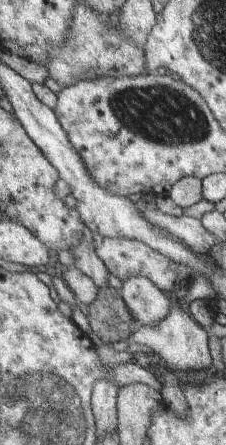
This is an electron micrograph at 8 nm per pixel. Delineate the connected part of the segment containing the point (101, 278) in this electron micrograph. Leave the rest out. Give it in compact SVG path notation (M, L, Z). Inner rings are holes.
M86 228L85 237L81 239L81 244L74 247L71 252L74 253L74 266L78 267L84 275L93 279L99 291L109 287L109 271L100 257L96 255L96 251L94 251L92 235L93 233Z

